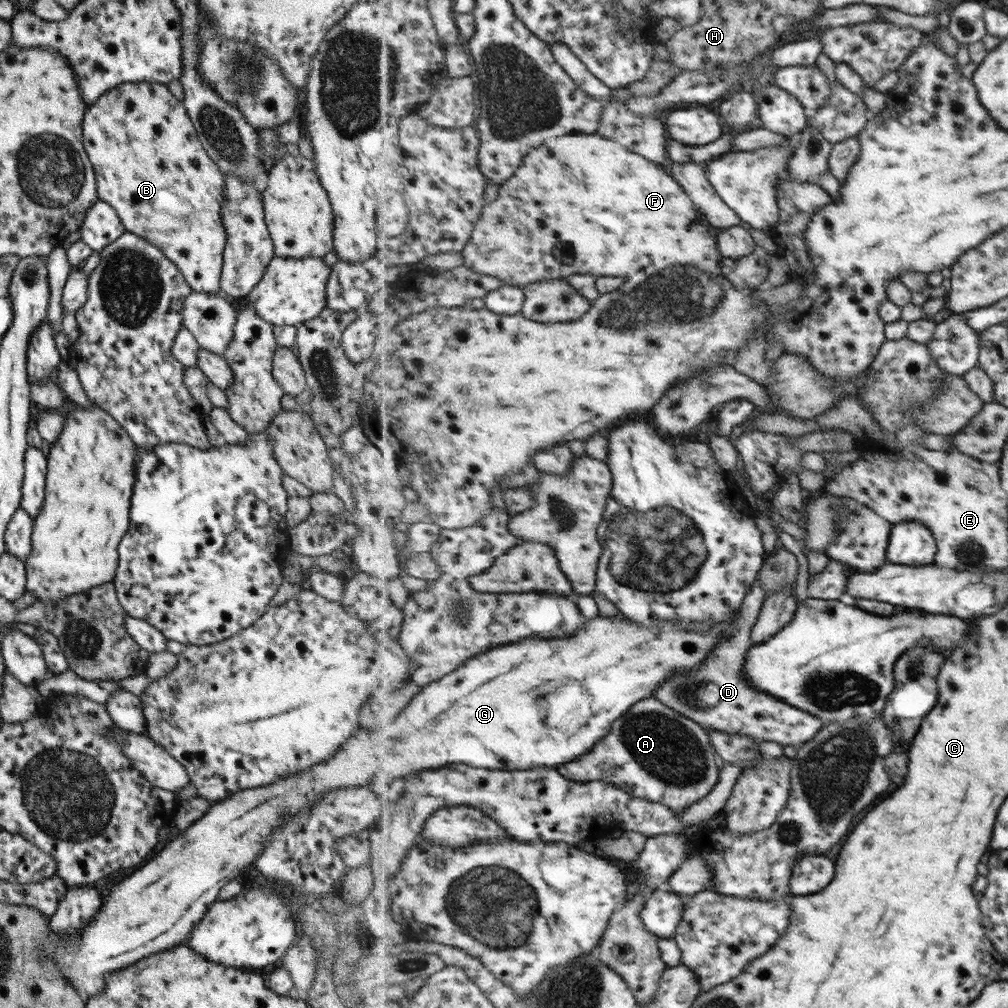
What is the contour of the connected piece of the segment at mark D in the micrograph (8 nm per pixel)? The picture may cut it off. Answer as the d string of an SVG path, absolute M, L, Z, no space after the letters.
M759 576L754 587L743 601L736 622L727 629L725 637L714 648L708 659L697 668L687 672L678 672L660 686L653 697L663 704L676 709L691 720L696 720L707 729L725 731L731 734L743 733L761 741L775 741L781 745L800 746L813 740L824 727L818 716L797 708L795 705L779 700L750 684L746 680L746 656L755 645L753 628L763 608L767 592Z

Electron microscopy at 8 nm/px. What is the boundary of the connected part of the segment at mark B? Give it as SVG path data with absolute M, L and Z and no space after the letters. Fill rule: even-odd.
M151 81L119 83L115 87L102 92L97 100L84 109L82 116L82 146L90 160L94 177L96 180L96 193L100 201L111 205L115 210L124 230L136 234L139 238L146 240L150 245L156 246L168 258L183 275L185 282L193 292L217 293L220 268L222 267L222 250L225 246L226 232L220 217L221 203L224 197L224 178L218 166L207 156L198 142L198 136L193 128L191 120L186 115L182 101L173 97L165 84Z

